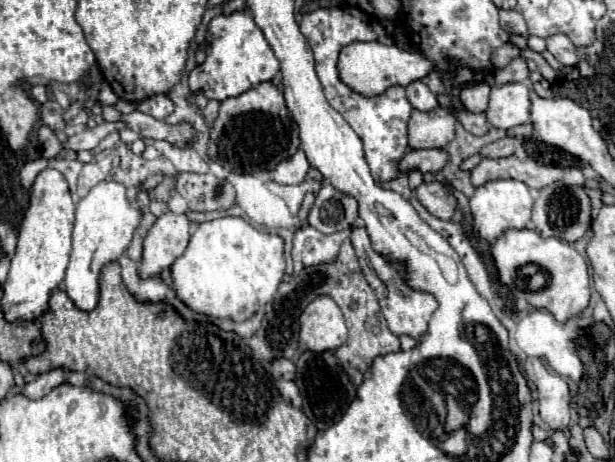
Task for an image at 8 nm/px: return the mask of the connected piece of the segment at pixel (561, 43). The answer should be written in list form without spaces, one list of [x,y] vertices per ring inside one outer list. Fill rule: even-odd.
[[[554,34],[550,38],[546,38],[548,44],[548,52],[562,64],[562,66],[576,66],[578,62],[578,52],[576,46],[570,42],[568,36],[564,34]]]

